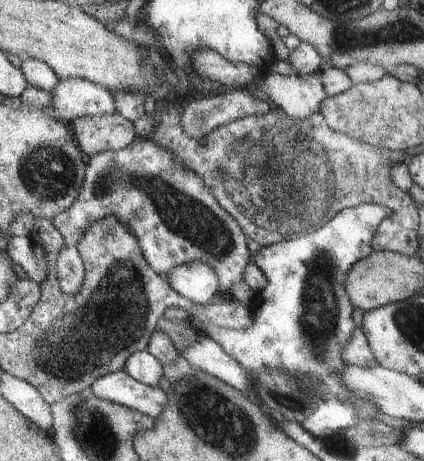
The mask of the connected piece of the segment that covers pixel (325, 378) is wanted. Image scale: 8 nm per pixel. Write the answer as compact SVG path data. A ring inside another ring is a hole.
M361 204L357 208L345 210L333 222L329 222L327 226L319 228L313 234L307 234L297 240L283 240L277 242L275 246L259 250L259 254L253 256L253 262L267 274L267 286L257 296L257 304L253 308L255 322L249 328L239 328L239 330L223 330L223 328L209 330L209 338L217 340L227 350L227 354L239 360L249 372L257 374L261 370L281 370L297 378L299 382L301 380L307 382L307 392L311 392L311 396L315 398L315 410L301 426L309 430L315 438L329 438L333 434L343 434L349 426L353 428L363 422L375 422L383 414L375 402L357 396L347 386L345 370L349 364L343 358L343 352L351 344L351 340L355 338L355 330L359 328L355 326L353 320L355 304L351 302L351 296L347 294L345 288L347 272L357 262L369 258L375 252L373 240L385 218L387 210L383 206Z

